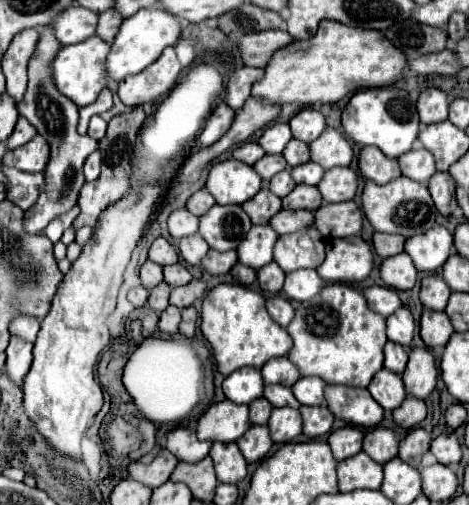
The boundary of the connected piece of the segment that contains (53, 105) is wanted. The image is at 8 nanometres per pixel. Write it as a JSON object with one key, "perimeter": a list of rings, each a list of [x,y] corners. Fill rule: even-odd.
{"perimeter":[[[45,25],[39,33],[35,53],[29,59],[29,65],[27,65],[29,85],[27,85],[27,91],[23,95],[23,101],[19,103],[19,113],[25,119],[29,119],[29,123],[37,129],[37,133],[45,135],[45,139],[49,141],[49,147],[51,147],[51,161],[45,169],[47,187],[41,193],[39,201],[25,215],[25,229],[29,233],[41,233],[53,217],[57,217],[59,213],[65,213],[67,209],[71,209],[77,203],[79,189],[85,183],[83,163],[89,157],[89,153],[93,153],[99,145],[89,135],[79,135],[77,133],[77,119],[79,119],[77,111],[79,111],[79,107],[73,105],[73,101],[69,101],[63,93],[57,93],[57,89],[53,85],[53,79],[49,77],[49,61],[53,61],[53,57],[57,57],[57,49],[61,49],[61,47],[63,45],[57,41],[57,37],[53,37],[53,27]]]}

